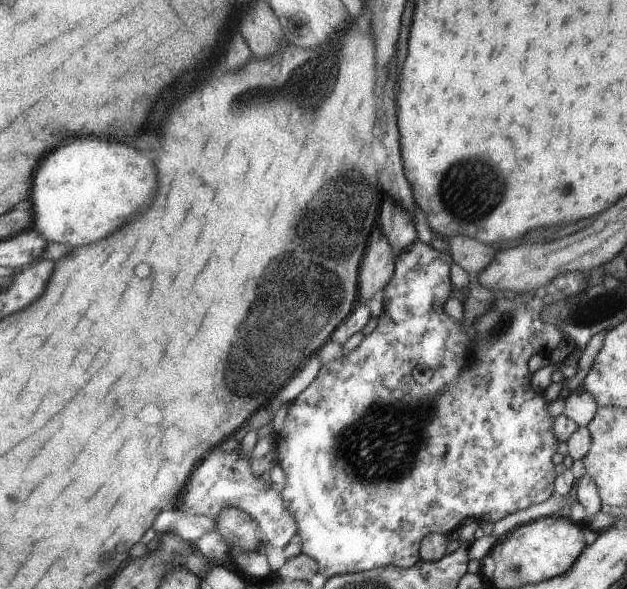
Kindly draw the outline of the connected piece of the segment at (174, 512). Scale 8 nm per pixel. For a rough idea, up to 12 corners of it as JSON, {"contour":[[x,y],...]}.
{"contour":[[181,506],[160,512],[158,535],[176,533],[189,542],[216,531],[213,518]]}

